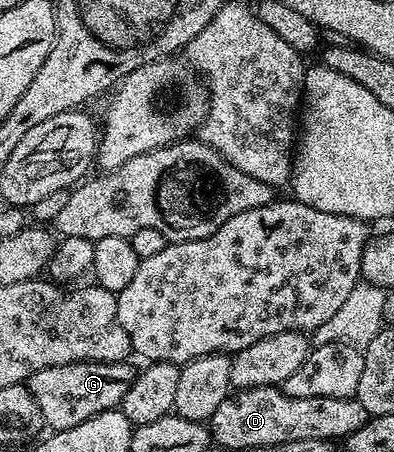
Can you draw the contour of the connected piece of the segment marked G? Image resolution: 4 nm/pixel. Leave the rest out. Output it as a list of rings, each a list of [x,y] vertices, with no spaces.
[[[123,360],[74,361],[72,364],[38,370],[26,383],[30,394],[34,394],[34,402],[38,402],[38,410],[42,410],[45,425],[52,432],[61,432],[70,430],[70,426],[78,426],[78,422],[86,422],[86,418],[94,418],[94,414],[119,409],[122,398],[126,398],[126,390],[130,390],[130,386],[136,381],[137,369],[130,365],[131,363]]]

